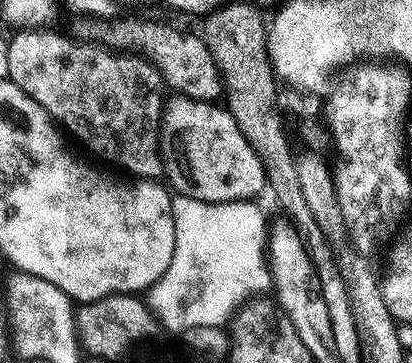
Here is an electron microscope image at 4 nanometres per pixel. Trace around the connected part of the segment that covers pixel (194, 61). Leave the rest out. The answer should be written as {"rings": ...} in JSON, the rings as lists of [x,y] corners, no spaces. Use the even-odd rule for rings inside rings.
{"rings":[[[118,24],[109,29],[108,40],[114,46],[131,44],[131,49],[140,50],[141,55],[147,57],[151,64],[161,73],[165,83],[170,84],[175,93],[191,96],[193,100],[217,101],[223,95],[224,83],[218,71],[218,66],[208,50],[205,39],[201,35],[185,36],[166,24],[158,25],[154,30],[134,26],[125,28]],[[219,95],[219,96],[218,96]]]}

